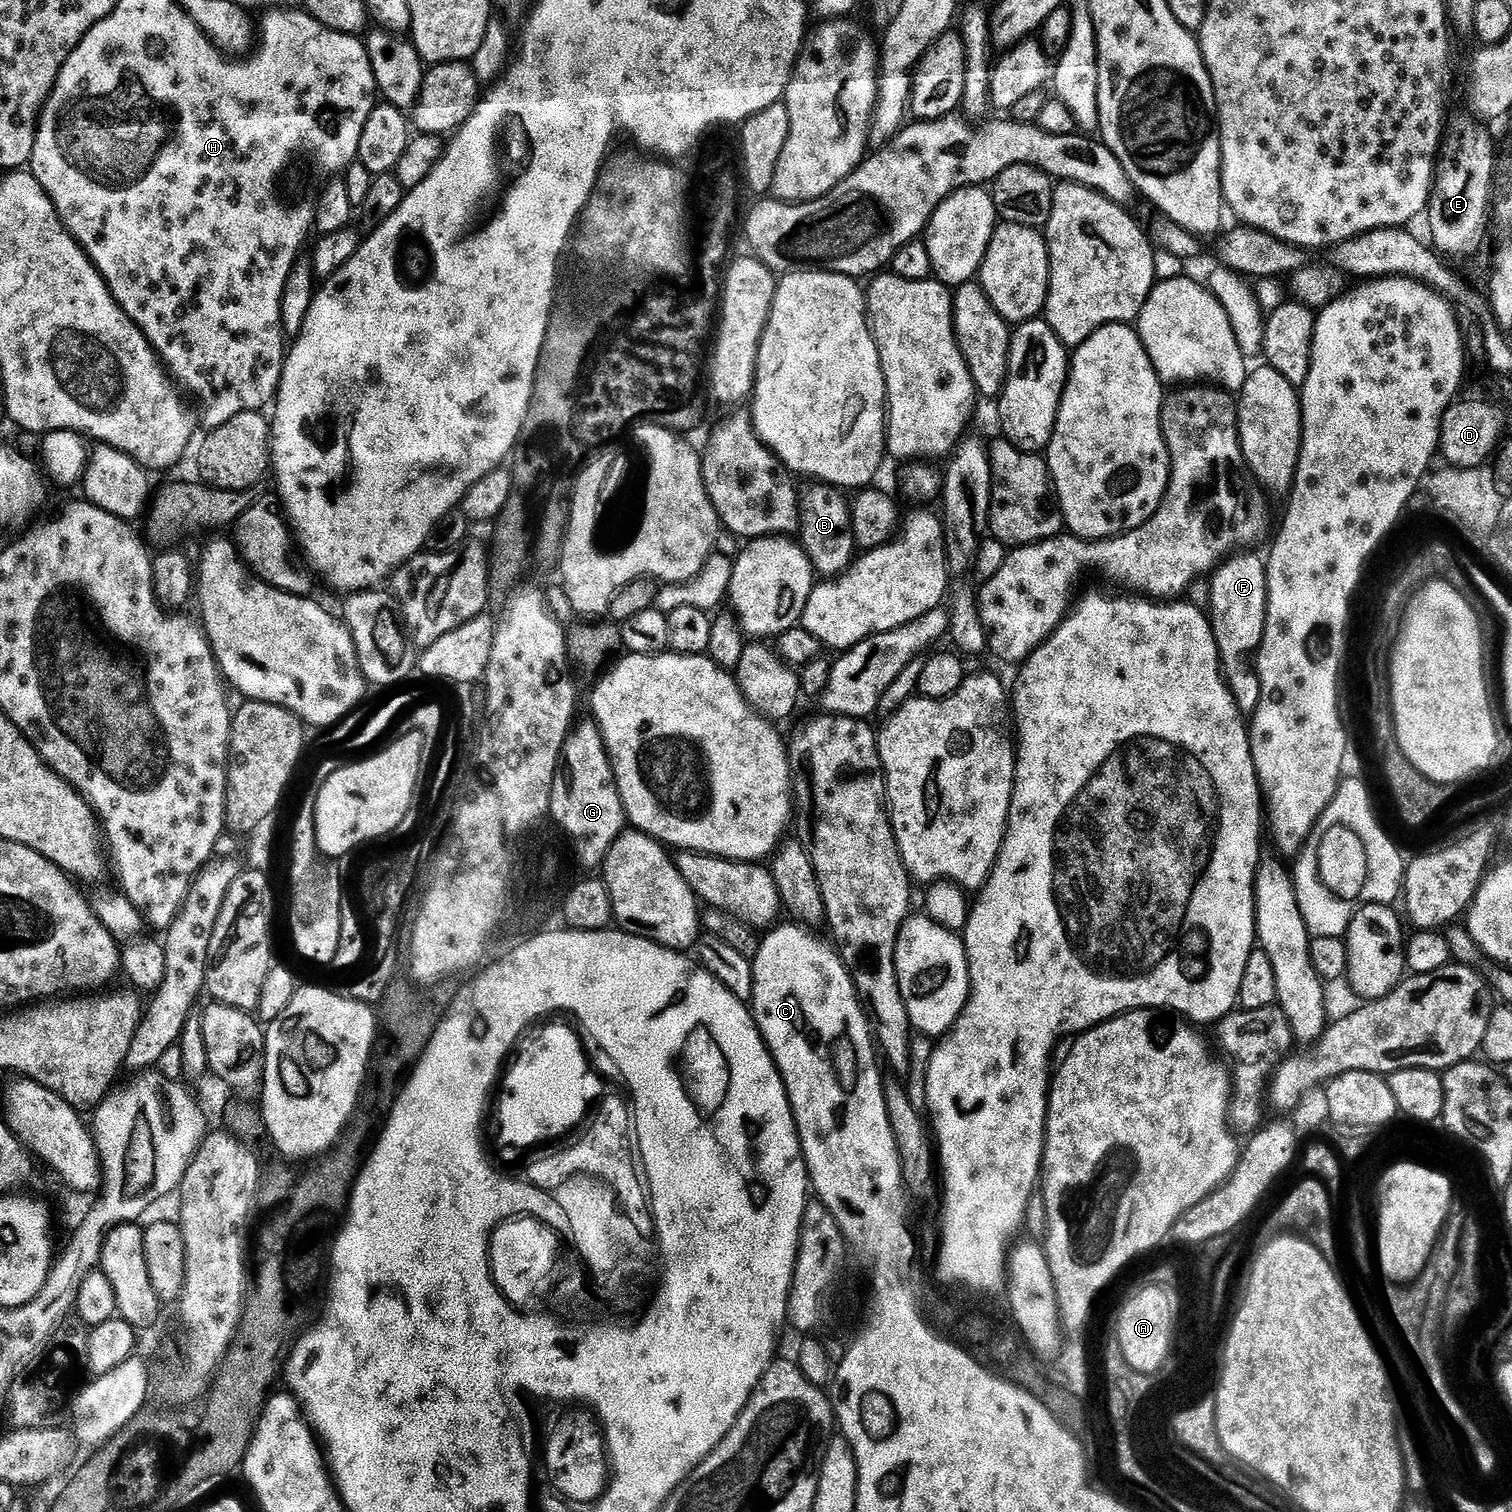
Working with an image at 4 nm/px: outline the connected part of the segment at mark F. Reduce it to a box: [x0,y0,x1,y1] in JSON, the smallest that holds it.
[1207,550,1268,714]

